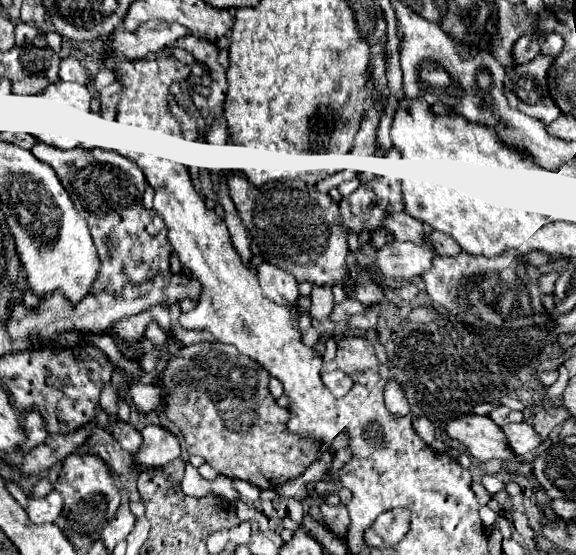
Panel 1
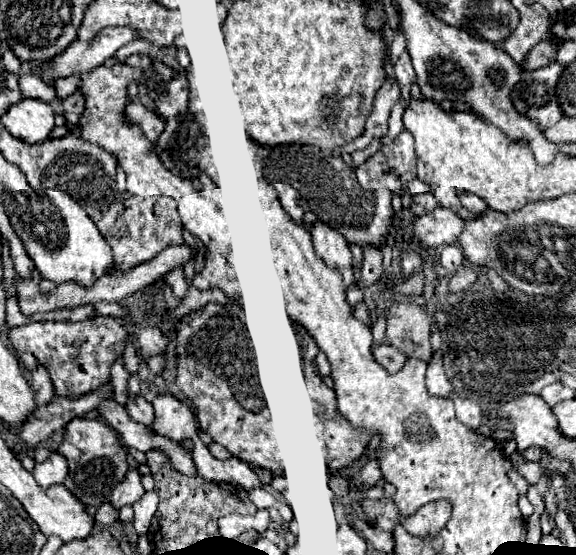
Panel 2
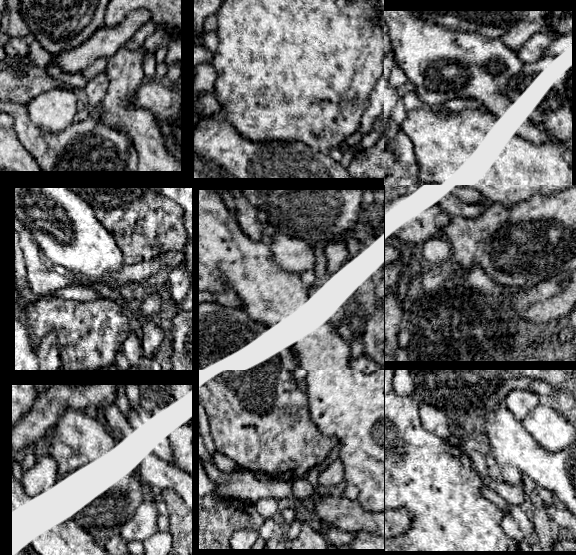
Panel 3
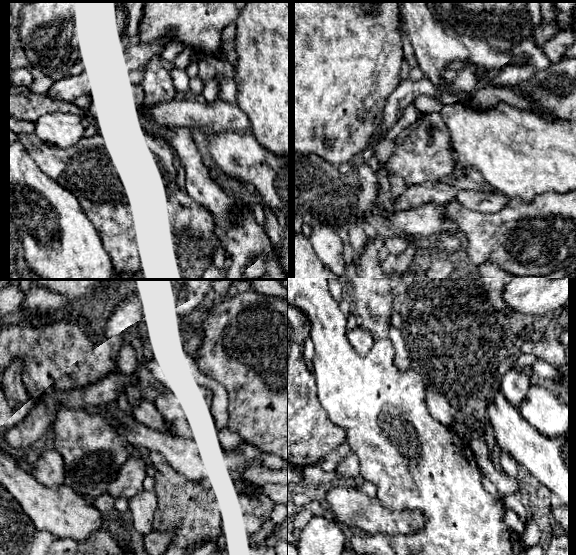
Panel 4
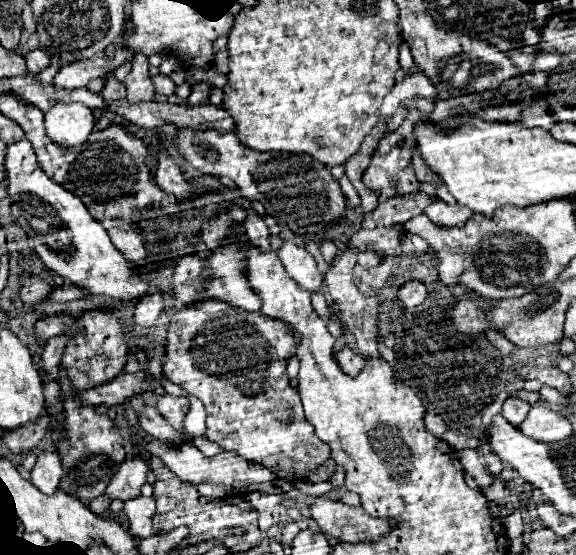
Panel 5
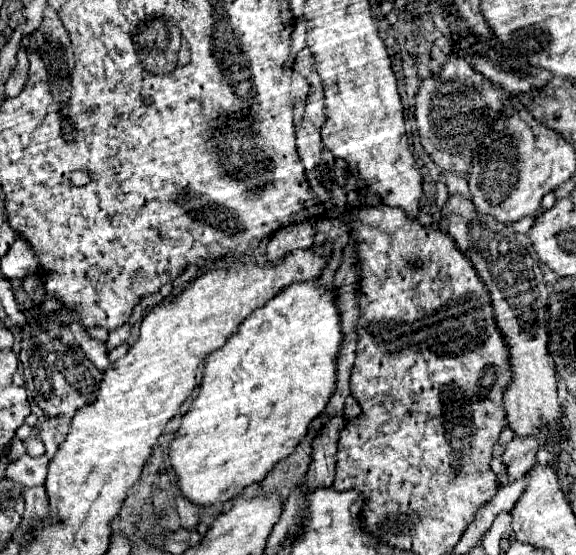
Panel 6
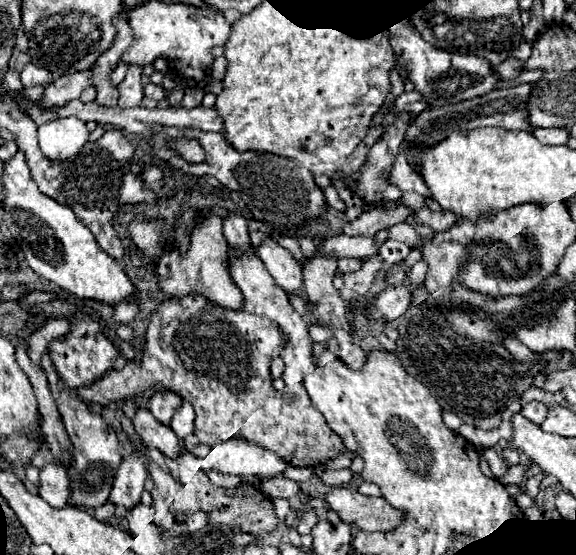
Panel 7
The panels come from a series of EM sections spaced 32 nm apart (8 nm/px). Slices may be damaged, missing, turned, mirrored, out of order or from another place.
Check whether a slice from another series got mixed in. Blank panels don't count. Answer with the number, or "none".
6

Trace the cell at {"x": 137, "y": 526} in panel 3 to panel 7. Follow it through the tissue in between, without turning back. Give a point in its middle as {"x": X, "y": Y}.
{"x": 128, "y": 486}

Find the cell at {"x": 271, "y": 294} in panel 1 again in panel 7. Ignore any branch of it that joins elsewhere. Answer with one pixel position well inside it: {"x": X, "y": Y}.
{"x": 282, "y": 266}

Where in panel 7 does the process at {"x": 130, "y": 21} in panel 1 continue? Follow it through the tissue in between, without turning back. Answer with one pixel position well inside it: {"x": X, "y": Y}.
{"x": 184, "y": 34}

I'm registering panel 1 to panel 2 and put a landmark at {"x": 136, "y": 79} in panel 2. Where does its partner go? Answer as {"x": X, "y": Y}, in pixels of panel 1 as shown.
{"x": 179, "y": 76}

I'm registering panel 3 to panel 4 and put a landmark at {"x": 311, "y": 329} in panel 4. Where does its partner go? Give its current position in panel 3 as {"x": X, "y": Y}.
{"x": 303, "y": 361}

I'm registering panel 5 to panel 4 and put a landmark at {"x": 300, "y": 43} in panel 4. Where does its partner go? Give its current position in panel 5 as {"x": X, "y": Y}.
{"x": 294, "y": 49}

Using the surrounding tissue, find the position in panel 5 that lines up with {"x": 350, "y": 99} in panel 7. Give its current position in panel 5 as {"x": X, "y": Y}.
{"x": 361, "y": 81}

